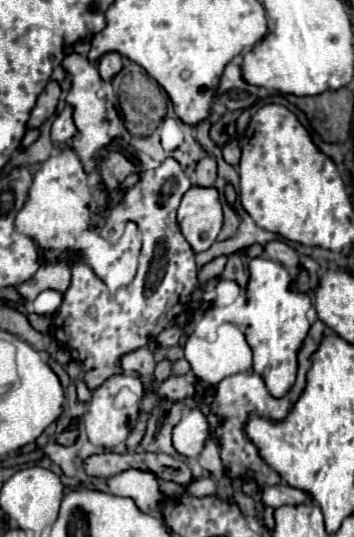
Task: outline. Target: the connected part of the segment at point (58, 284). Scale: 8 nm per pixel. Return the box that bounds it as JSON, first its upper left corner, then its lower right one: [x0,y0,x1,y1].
[31,260,71,300]

